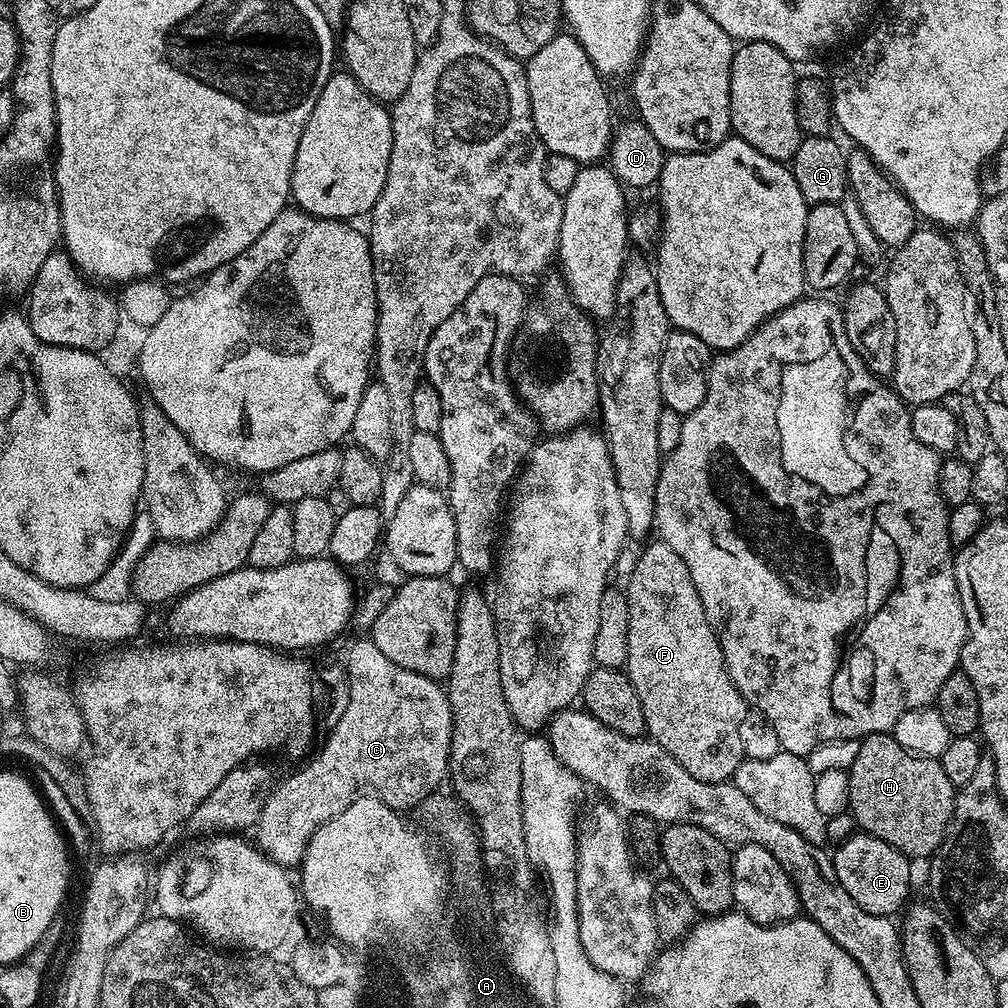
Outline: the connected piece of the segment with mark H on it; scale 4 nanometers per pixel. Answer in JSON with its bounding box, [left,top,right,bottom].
[847,732,958,858]

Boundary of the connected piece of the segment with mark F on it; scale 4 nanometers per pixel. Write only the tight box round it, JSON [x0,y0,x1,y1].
[626,538,746,784]

